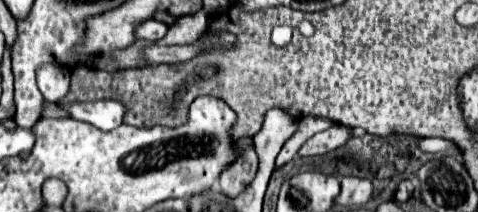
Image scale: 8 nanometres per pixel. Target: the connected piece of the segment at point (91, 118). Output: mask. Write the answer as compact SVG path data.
M94 101L94 103L84 103L84 105L66 105L66 109L72 119L80 119L86 123L92 123L94 127L102 131L116 129L122 125L122 117L126 113L126 107L118 101Z

